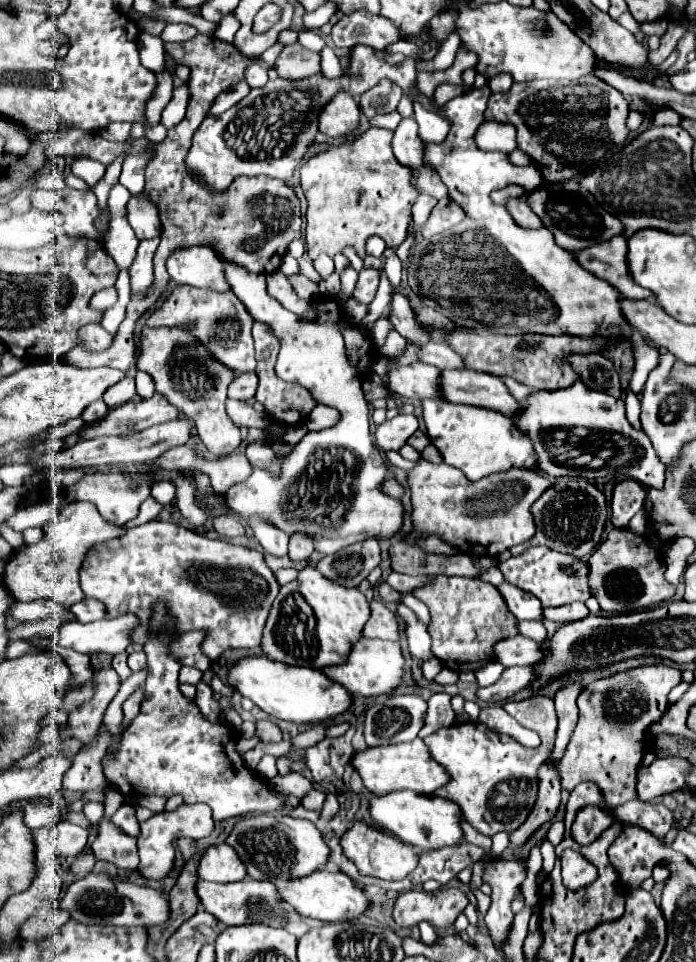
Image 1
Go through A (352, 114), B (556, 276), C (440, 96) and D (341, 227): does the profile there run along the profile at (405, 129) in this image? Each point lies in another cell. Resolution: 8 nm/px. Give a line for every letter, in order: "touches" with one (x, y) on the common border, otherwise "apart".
A: apart
B: touches (422, 154)
C: apart
D: touches (394, 155)

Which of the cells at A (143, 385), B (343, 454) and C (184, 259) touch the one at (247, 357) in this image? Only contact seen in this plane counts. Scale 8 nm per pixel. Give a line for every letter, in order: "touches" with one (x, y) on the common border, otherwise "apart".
A: apart
B: touches (243, 305)
C: touches (203, 287)

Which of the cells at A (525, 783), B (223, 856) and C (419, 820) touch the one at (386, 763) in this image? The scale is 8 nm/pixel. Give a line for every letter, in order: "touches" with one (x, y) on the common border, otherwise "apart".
A: touches (437, 763)
B: apart
C: touches (403, 789)

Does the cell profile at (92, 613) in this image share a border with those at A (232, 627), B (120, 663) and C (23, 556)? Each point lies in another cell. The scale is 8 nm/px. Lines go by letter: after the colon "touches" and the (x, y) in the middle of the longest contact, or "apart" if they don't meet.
A: touches (98, 602)
B: apart
C: touches (75, 602)

